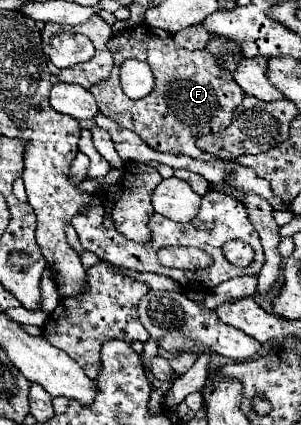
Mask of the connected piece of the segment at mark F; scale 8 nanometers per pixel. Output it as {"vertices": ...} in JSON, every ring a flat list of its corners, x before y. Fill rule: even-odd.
{"vertices":[[141,24,137,28,125,30,125,34,113,36,107,44,109,52,113,52,113,70,109,78,93,84,89,92,95,96,99,112,109,116,123,128,129,128,141,136,143,142,149,142,157,152,169,154,185,154,193,158,211,158,211,154,199,152,195,140,199,134,223,132,233,118,235,108,243,100,243,90,233,82,225,68,215,60,209,52,189,52,181,50,173,40,169,40,169,32,161,28,151,28],[127,58,145,58,155,74,155,88,143,100,129,100,117,80,117,68]]}

